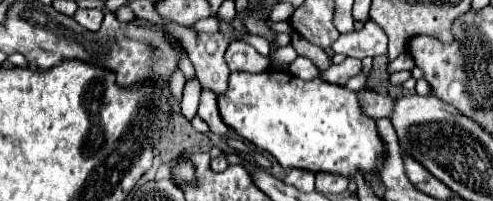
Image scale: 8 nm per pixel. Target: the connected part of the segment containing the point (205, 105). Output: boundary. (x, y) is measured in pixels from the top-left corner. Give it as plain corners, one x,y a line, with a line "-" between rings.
209,90
201,92
201,104
199,104
199,112
197,112
211,128
211,132
215,134
229,134
231,128
227,128
227,124
223,124
223,118
219,116
219,106
217,106
217,96

